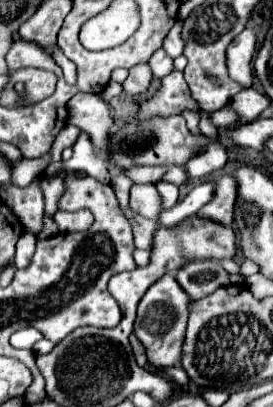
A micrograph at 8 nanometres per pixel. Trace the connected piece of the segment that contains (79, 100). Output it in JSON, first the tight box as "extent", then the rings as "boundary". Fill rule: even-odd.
{"extent":[69,94,113,154],"boundary":[[[77,94],[69,100],[69,124],[77,126],[83,132],[89,132],[91,142],[103,154],[103,136],[107,136],[109,128],[113,126],[111,112],[109,108],[103,108],[103,100],[97,94]],[[69,106],[79,106],[79,108],[69,108]]]}

